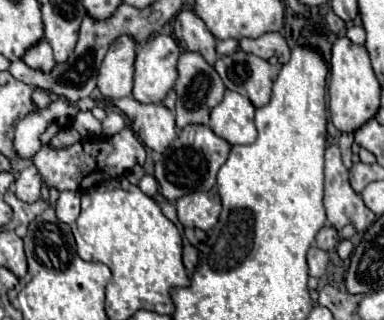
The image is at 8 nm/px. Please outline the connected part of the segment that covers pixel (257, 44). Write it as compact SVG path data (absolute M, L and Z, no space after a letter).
M279 32L263 34L263 36L257 38L257 40L241 38L239 44L237 44L237 50L255 54L255 56L265 58L265 60L269 60L271 56L277 56L277 60L279 60L281 64L285 64L285 62L289 60L289 46L287 46L285 38L283 38Z

